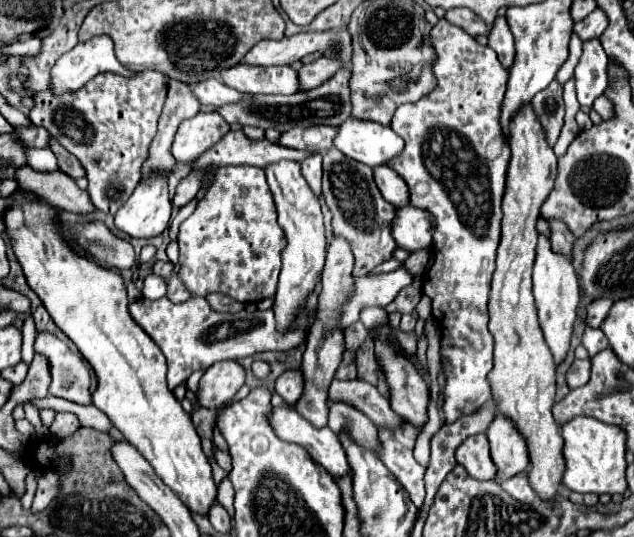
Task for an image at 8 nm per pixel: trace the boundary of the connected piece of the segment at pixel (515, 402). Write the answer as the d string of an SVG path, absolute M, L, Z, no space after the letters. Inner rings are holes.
M532 105L522 109L512 119L510 149L512 159L502 201L502 241L498 247L498 261L496 271L492 275L492 289L488 301L488 329L494 335L494 369L490 371L488 379L492 385L492 397L498 401L498 411L510 417L528 441L532 461L528 477L532 487L536 489L542 501L550 501L562 485L566 463L562 457L560 427L552 417L556 365L538 325L538 315L532 297L532 265L536 259L538 241L536 221L540 217L540 207L556 181L558 165L554 151L548 149L544 131L532 111Z

